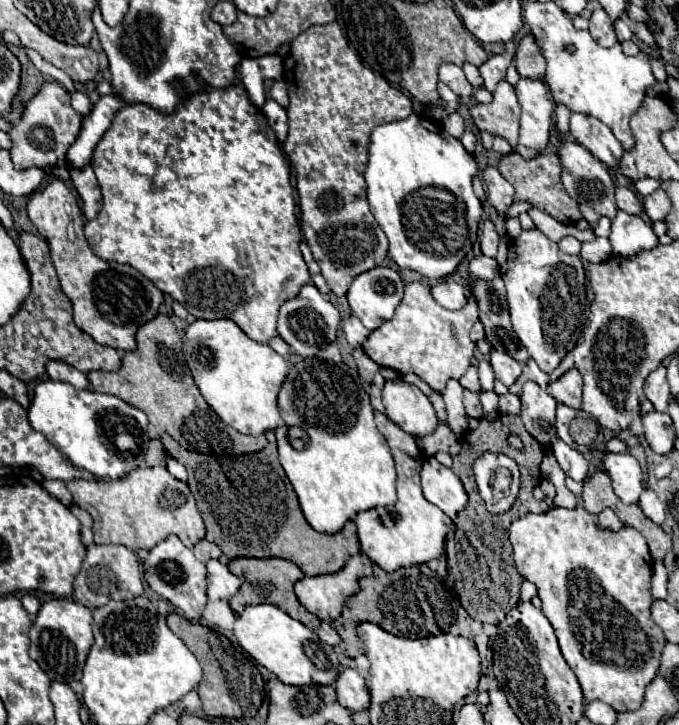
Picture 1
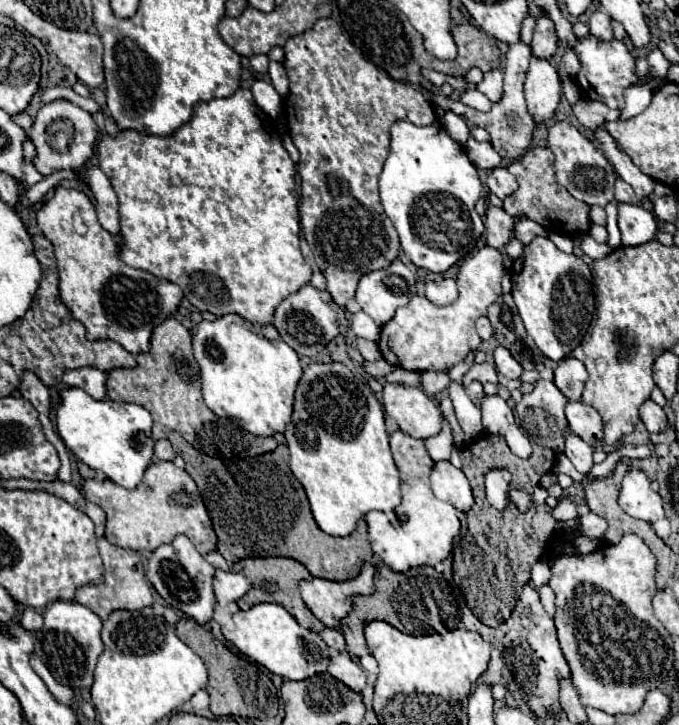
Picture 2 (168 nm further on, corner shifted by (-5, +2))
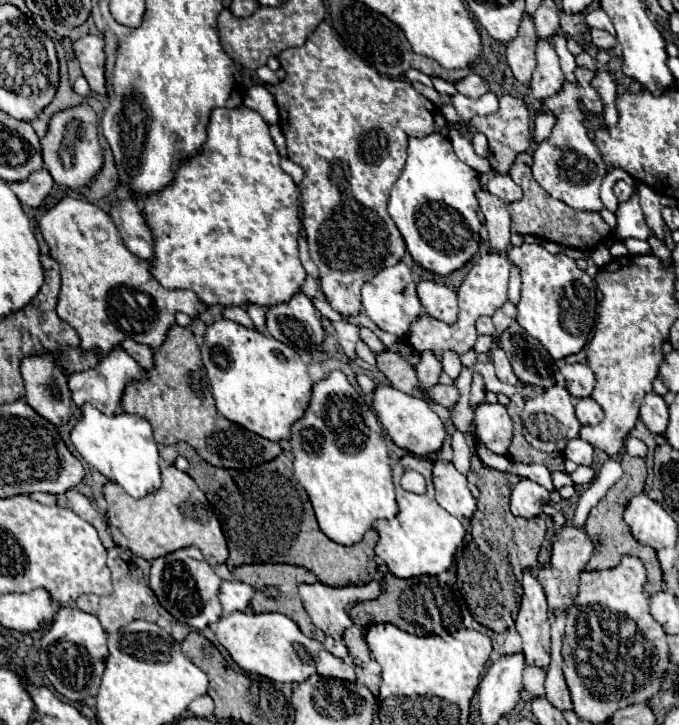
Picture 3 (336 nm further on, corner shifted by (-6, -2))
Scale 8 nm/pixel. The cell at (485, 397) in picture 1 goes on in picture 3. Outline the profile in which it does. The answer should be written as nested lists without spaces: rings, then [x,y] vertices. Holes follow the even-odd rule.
[[[479,404],[473,416],[473,434],[491,452],[507,456],[513,440],[513,420],[501,404]]]

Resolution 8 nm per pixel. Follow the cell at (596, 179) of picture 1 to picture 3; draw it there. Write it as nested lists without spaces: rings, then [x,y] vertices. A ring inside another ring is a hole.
[[[577,68],[575,70],[575,82],[567,82],[563,84],[563,88],[555,94],[555,96],[549,96],[547,100],[541,100],[541,108],[539,110],[553,110],[555,112],[555,126],[551,130],[551,136],[547,140],[543,140],[535,154],[533,154],[533,178],[537,180],[537,184],[551,196],[555,196],[557,200],[565,202],[567,206],[575,208],[575,210],[589,210],[589,212],[601,212],[603,210],[603,202],[599,200],[599,188],[601,188],[601,182],[605,178],[605,164],[603,164],[603,158],[597,150],[597,146],[593,144],[593,140],[589,138],[589,132],[585,128],[585,116],[583,112],[579,110],[579,102],[585,104],[587,110],[593,110],[593,114],[599,114],[603,112],[603,102],[601,102],[601,96],[595,92],[595,88],[591,86],[591,80],[595,78],[595,72],[589,70],[589,68]]]

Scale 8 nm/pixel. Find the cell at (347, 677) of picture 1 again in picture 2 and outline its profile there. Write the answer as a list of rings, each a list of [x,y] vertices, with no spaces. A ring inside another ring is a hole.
[[[338,654],[338,656],[332,656],[330,658],[330,668],[328,672],[340,680],[342,684],[346,684],[350,690],[354,692],[362,692],[364,686],[366,686],[366,674],[362,672],[362,668],[352,662],[352,658],[348,654]]]

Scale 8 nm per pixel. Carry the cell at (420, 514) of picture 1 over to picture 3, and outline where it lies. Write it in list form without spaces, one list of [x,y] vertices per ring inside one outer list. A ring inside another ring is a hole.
[[[413,454],[403,456],[397,466],[393,468],[393,482],[397,488],[397,504],[399,504],[399,516],[393,520],[381,520],[379,526],[379,544],[375,548],[375,554],[387,564],[387,568],[397,578],[415,578],[415,576],[437,576],[451,568],[453,556],[457,546],[465,538],[465,528],[461,522],[451,516],[445,508],[441,508],[433,494],[433,482],[431,482],[431,470],[433,462],[427,458],[419,458]],[[417,470],[427,480],[427,492],[425,494],[411,494],[401,488],[399,480],[403,472]]]

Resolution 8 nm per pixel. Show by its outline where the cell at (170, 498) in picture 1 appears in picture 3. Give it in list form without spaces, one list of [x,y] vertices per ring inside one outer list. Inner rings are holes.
[[[173,464],[163,468],[163,484],[157,492],[147,494],[145,498],[131,498],[117,482],[107,482],[103,488],[103,496],[107,500],[107,516],[109,516],[109,532],[117,546],[129,548],[133,554],[155,560],[159,556],[171,554],[179,548],[199,548],[205,560],[211,566],[223,564],[229,556],[227,540],[223,536],[221,524],[205,498],[199,490],[195,480],[177,470]]]

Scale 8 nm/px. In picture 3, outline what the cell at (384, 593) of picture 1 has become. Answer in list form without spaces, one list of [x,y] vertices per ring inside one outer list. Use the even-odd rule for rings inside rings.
[[[381,566],[381,572],[383,572],[383,592],[381,592],[381,596],[375,598],[375,600],[369,600],[369,602],[355,604],[355,608],[351,608],[351,612],[349,612],[353,622],[359,622],[361,626],[371,626],[371,624],[379,624],[379,622],[391,622],[397,628],[401,628],[401,630],[405,630],[409,634],[415,634],[415,636],[429,636],[429,634],[434,633],[442,637],[447,634],[443,626],[441,613],[430,591],[427,591],[423,596],[425,602],[425,606],[423,606],[423,598],[417,592],[413,580],[401,580],[401,578],[393,576],[389,570],[385,570],[385,566]]]

